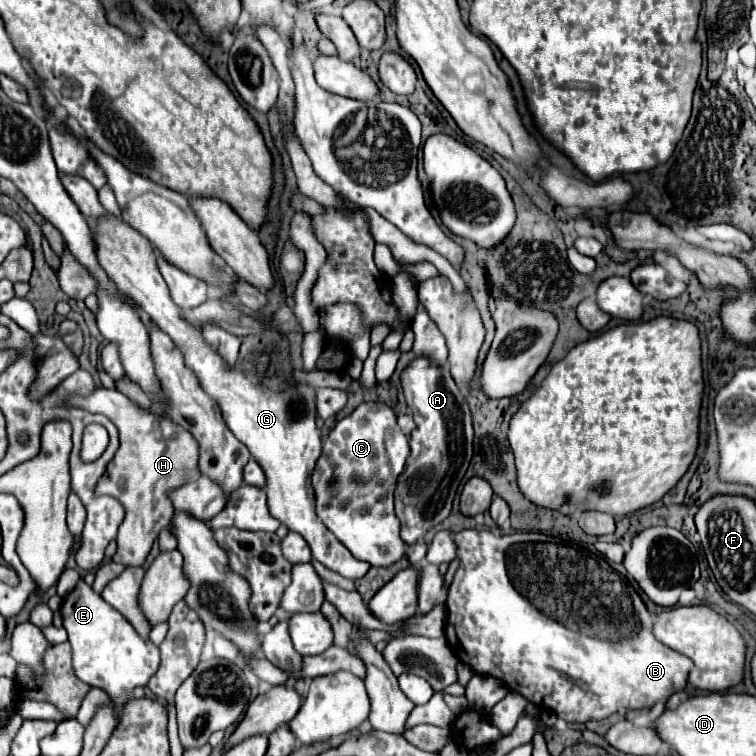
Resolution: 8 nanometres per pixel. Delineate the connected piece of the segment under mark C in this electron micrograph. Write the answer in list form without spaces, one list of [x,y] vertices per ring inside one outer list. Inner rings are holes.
[[[363,403],[349,417],[341,419],[329,433],[323,453],[317,459],[313,471],[313,489],[317,497],[317,517],[325,523],[325,527],[351,551],[351,555],[359,561],[367,561],[375,567],[387,567],[399,561],[405,555],[405,543],[399,537],[399,519],[393,511],[393,491],[397,477],[405,467],[405,459],[409,457],[409,438],[403,435],[397,425],[397,417],[391,407],[385,403]]]

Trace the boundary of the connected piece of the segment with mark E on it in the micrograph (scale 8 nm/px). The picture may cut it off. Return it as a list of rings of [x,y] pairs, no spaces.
[[[81,579],[79,585],[63,599],[61,605],[63,627],[69,633],[69,643],[73,649],[73,671],[91,687],[101,687],[115,703],[115,717],[121,719],[127,701],[135,687],[145,687],[151,675],[159,667],[159,647],[149,639],[141,639],[133,625],[117,613],[101,595]]]

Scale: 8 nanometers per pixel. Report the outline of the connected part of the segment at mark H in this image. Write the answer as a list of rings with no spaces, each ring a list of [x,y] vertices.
[[[97,385],[87,397],[77,393],[69,395],[67,403],[89,413],[107,415],[119,429],[121,447],[109,463],[107,473],[97,483],[97,493],[111,495],[125,507],[125,519],[119,527],[117,553],[113,555],[113,561],[121,565],[143,567],[159,531],[171,525],[173,505],[167,497],[167,491],[185,485],[199,473],[197,441],[183,427],[153,415],[153,411],[139,409],[123,393],[109,391],[101,385]]]

